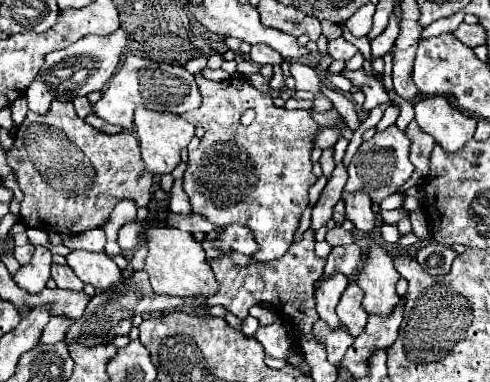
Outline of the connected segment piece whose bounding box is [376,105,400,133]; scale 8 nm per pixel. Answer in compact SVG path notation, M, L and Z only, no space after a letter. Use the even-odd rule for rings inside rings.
M390 105L390 107L384 111L384 117L378 121L376 131L380 133L380 131L388 129L390 125L394 125L394 121L396 121L396 117L398 117L398 115L400 115L400 109L398 109L398 107L394 107L394 105Z

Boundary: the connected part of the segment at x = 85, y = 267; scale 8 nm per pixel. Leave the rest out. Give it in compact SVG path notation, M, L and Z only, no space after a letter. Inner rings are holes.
M72 251L66 261L84 283L94 285L98 291L108 291L124 279L122 269L106 253Z

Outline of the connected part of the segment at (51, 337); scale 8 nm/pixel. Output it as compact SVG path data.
M52 317L50 323L48 323L48 325L44 327L44 331L42 331L38 345L40 345L40 343L56 343L56 341L62 341L64 335L66 335L66 331L68 331L68 327L70 327L72 323L74 323L72 319L66 319L66 321L64 321L62 317Z

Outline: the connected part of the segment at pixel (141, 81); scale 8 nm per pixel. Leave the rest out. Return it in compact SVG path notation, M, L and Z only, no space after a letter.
M126 55L122 67L112 75L100 101L94 105L94 113L112 125L132 129L136 107L146 107L152 111L166 111L182 115L200 105L200 89L192 73L180 65L156 63L138 55Z

